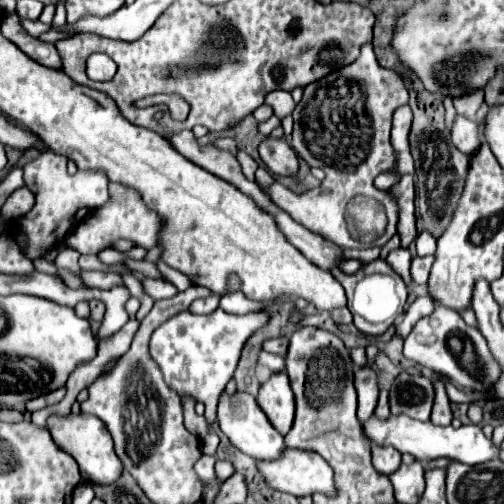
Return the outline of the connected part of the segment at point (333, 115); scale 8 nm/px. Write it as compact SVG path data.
M366 44L358 56L358 60L346 68L340 68L328 76L324 76L318 82L312 82L304 88L304 96L302 100L296 104L292 116L294 116L294 132L292 132L292 146L296 150L296 154L300 158L304 158L304 162L308 162L308 166L318 166L324 170L326 178L322 180L322 184L314 190L308 190L304 194L294 194L292 190L288 190L286 186L282 186L280 182L272 182L266 188L266 194L272 198L272 202L288 212L296 222L300 222L306 228L312 228L312 232L336 242L340 248L362 248L362 242L354 240L350 236L350 232L344 228L344 208L346 204L358 196L362 192L362 196L374 196L380 204L384 204L386 214L388 214L388 234L386 238L390 238L396 232L396 224L398 224L398 204L394 200L394 196L390 196L388 192L382 192L374 186L374 178L384 172L384 166L388 170L388 166L396 166L396 154L394 148L390 144L390 124L392 124L392 114L398 106L408 104L408 90L402 82L402 78L390 70L390 68L382 68L374 56L372 44Z

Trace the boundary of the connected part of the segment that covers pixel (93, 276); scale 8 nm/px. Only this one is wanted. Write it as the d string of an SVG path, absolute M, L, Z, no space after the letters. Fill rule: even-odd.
M82 272L82 280L86 286L100 288L100 290L108 290L124 284L120 274L104 274L104 272Z

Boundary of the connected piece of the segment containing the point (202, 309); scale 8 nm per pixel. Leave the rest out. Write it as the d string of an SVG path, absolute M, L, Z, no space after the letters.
M212 294L208 298L200 298L200 300L194 300L192 306L190 306L190 312L192 314L210 314L218 308L218 300L220 300L220 294Z

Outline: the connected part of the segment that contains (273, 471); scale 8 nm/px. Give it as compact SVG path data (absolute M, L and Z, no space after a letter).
M284 448L282 456L276 460L256 460L258 472L264 476L266 484L274 490L288 492L294 496L312 496L312 492L324 492L332 494L334 492L334 482L332 482L332 468L328 462L316 454L316 452L306 452L306 450L292 450Z

